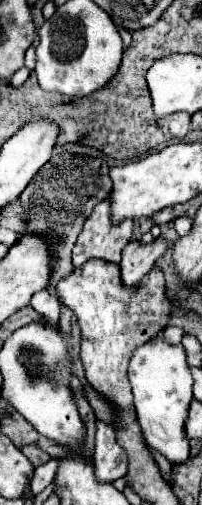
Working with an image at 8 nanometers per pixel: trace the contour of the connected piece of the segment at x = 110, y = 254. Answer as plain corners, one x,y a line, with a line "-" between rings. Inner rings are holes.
108,196
104,202
98,202
94,206
94,212
88,216
88,220
78,236
78,242
74,244
72,264
80,266
90,258
102,258
102,260
118,264
122,258
122,248
132,238
132,228
134,228
134,220
122,220
122,224
110,224
110,196

